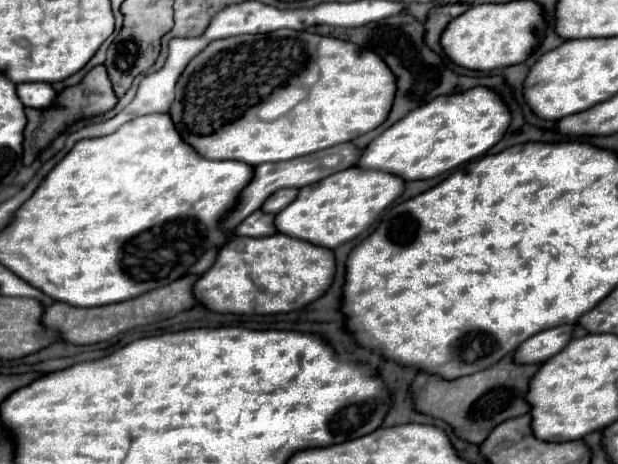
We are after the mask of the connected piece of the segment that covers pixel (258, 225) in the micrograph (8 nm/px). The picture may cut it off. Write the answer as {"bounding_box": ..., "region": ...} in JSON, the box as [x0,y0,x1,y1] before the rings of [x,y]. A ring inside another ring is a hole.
{"bounding_box":[236,209,276,237],"region":[[[258,209],[252,215],[248,215],[248,219],[244,219],[244,223],[240,223],[240,227],[236,227],[236,235],[248,235],[248,237],[274,235],[276,233],[274,219],[276,219],[274,215],[268,215],[262,209]]]}

